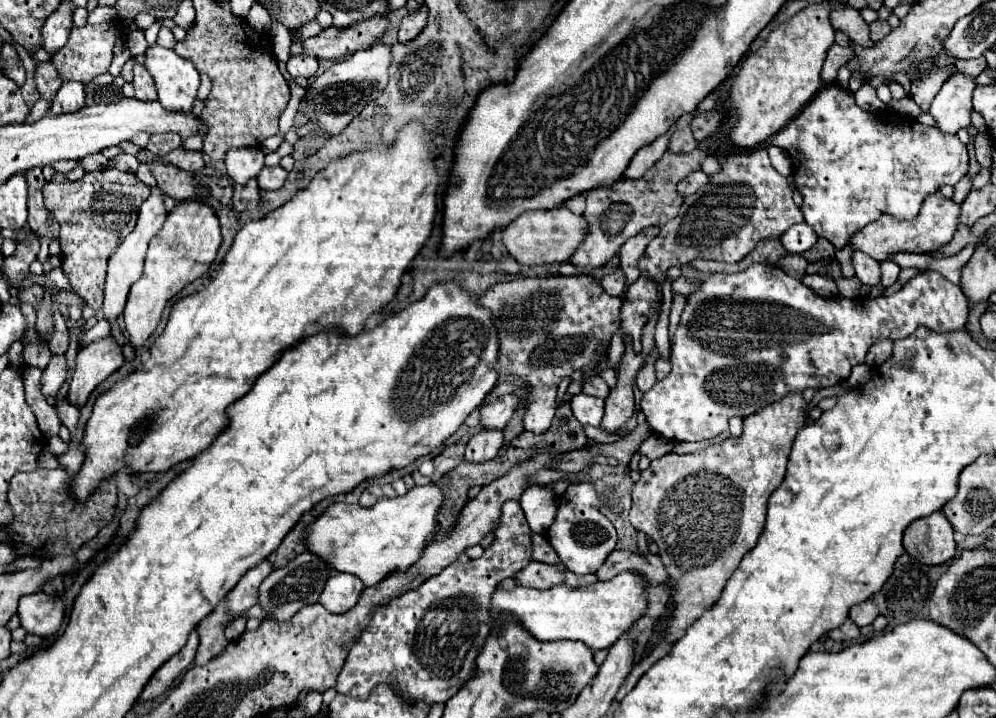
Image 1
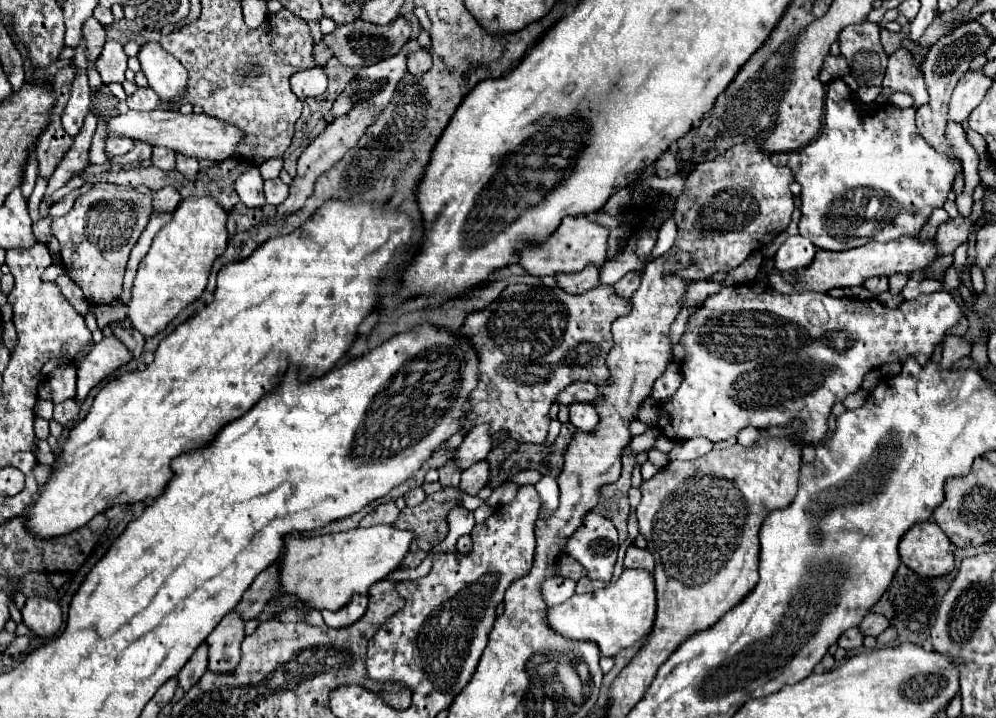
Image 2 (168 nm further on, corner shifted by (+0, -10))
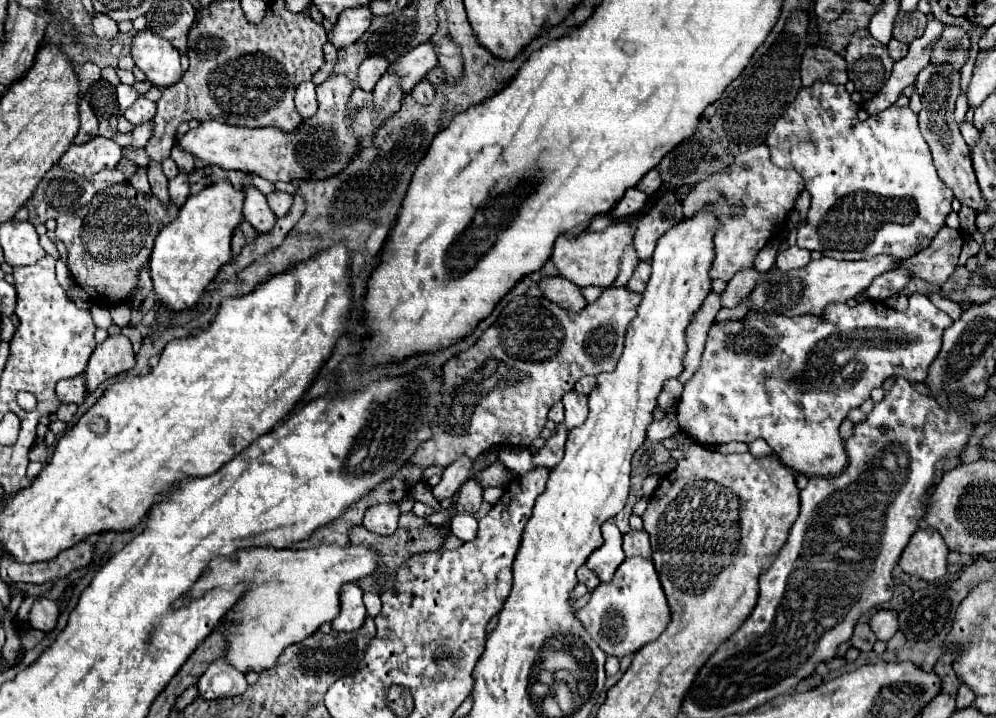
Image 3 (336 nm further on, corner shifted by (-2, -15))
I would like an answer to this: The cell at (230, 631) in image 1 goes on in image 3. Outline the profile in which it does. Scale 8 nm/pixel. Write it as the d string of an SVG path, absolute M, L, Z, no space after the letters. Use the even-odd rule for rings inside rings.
M346 584L340 588L340 614L334 618L332 628L336 632L352 632L364 624L366 608L362 602L362 590L356 584Z

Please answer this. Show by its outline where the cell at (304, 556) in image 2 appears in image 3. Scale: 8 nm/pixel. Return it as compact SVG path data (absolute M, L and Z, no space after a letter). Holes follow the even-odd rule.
M316 546L316 548L304 548L304 550L276 550L276 548L248 548L240 550L236 560L228 558L214 558L210 566L204 570L202 578L188 590L186 600L200 598L206 592L214 588L230 590L236 584L246 584L246 592L240 596L240 600L224 614L224 620L232 620L236 628L232 628L232 640L228 640L228 648L224 652L224 660L232 664L242 674L248 672L264 672L268 668L276 666L278 656L284 652L288 644L302 642L308 636L312 636L324 622L332 622L338 616L340 610L340 586L344 582L358 582L364 576L370 576L376 570L380 556L366 548L366 546Z

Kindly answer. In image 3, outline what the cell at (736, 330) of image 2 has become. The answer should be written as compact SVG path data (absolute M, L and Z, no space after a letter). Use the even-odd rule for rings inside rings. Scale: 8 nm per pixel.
M912 294L910 304L904 312L898 312L894 308L888 308L884 302L862 302L856 304L854 308L850 308L848 304L828 304L824 310L824 316L812 316L812 314L804 314L804 316L796 316L796 318L788 318L788 316L776 316L776 314L756 314L752 312L752 316L748 316L746 320L728 320L728 322L718 322L712 324L708 338L706 338L706 348L702 354L702 362L700 368L696 370L696 374L686 382L684 392L680 396L678 402L678 422L680 422L680 430L686 432L694 442L698 444L724 444L724 442L746 442L750 444L756 438L764 438L768 442L768 446L776 452L776 456L782 460L784 466L792 468L798 474L804 476L836 476L844 470L844 464L848 464L848 454L844 452L844 444L842 438L838 434L838 428L842 424L842 420L848 416L848 412L852 408L860 408L862 402L866 398L870 398L872 388L882 386L882 382L890 376L904 376L906 380L914 380L914 382L924 382L928 368L932 364L932 360L936 358L936 354L942 348L942 332L944 328L952 326L952 318L948 314L944 314L942 310L938 310L928 296L922 294Z

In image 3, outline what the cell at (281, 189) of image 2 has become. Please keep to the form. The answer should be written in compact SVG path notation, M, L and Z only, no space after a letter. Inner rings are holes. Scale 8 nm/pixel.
M280 190L270 192L266 198L268 198L268 204L270 204L272 212L274 212L278 218L282 218L282 216L286 216L286 214L290 212L290 208L292 208L292 200L294 200L290 194L280 192Z

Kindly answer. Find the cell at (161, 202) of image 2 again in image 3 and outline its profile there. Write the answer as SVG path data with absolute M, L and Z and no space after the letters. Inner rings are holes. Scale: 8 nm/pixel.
M180 172L174 180L170 180L168 184L168 192L170 192L170 200L176 206L182 206L186 202L186 198L190 196L190 186L188 186L188 174Z

